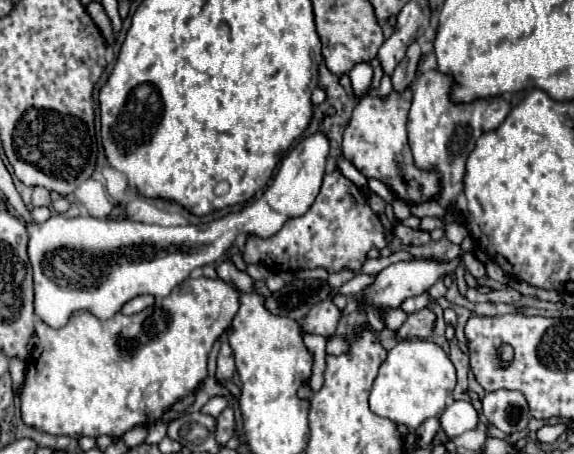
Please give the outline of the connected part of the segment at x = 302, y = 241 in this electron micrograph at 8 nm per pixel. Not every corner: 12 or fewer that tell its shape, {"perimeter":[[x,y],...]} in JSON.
{"perimeter":[[339,171],[303,217],[249,237],[269,271],[359,271],[383,225]]}

